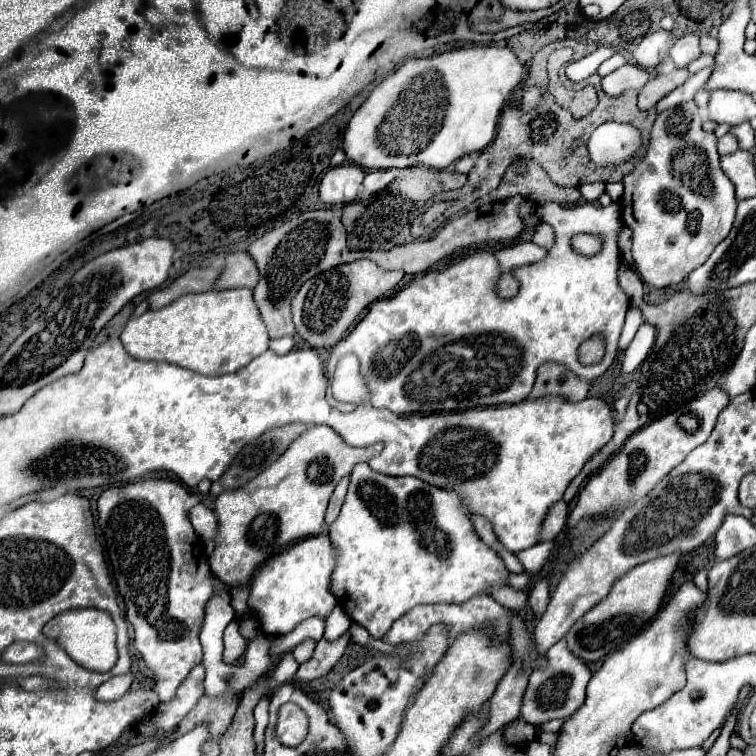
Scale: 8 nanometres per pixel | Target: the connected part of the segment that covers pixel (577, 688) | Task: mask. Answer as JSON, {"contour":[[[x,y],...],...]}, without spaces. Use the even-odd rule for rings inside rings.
{"contour":[[[564,640],[554,644],[554,648],[550,648],[544,654],[544,658],[546,658],[546,666],[540,666],[530,674],[528,688],[522,698],[520,720],[528,724],[544,724],[544,720],[572,716],[584,702],[586,682],[588,682],[588,676],[592,674],[582,660],[578,660],[574,654],[568,652]]]}

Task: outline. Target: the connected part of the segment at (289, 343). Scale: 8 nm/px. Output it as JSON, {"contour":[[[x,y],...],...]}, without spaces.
{"contour":[[[286,336],[286,338],[276,338],[276,340],[270,340],[270,350],[274,350],[276,354],[286,354],[294,348],[294,338]]]}

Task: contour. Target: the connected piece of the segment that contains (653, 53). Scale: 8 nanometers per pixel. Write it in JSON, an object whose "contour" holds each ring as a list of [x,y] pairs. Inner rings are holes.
{"contour":[[[658,30],[658,32],[644,36],[642,42],[638,44],[638,48],[632,52],[634,60],[644,68],[652,68],[652,66],[660,64],[666,54],[666,48],[668,48],[668,36],[670,36],[670,32],[666,32],[666,30]]]}

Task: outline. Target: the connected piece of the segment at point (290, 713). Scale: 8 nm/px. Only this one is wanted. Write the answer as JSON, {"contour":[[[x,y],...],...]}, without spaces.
{"contour":[[[284,704],[278,710],[278,720],[276,720],[278,742],[288,748],[294,748],[306,738],[306,732],[308,732],[306,714],[296,704]]]}

